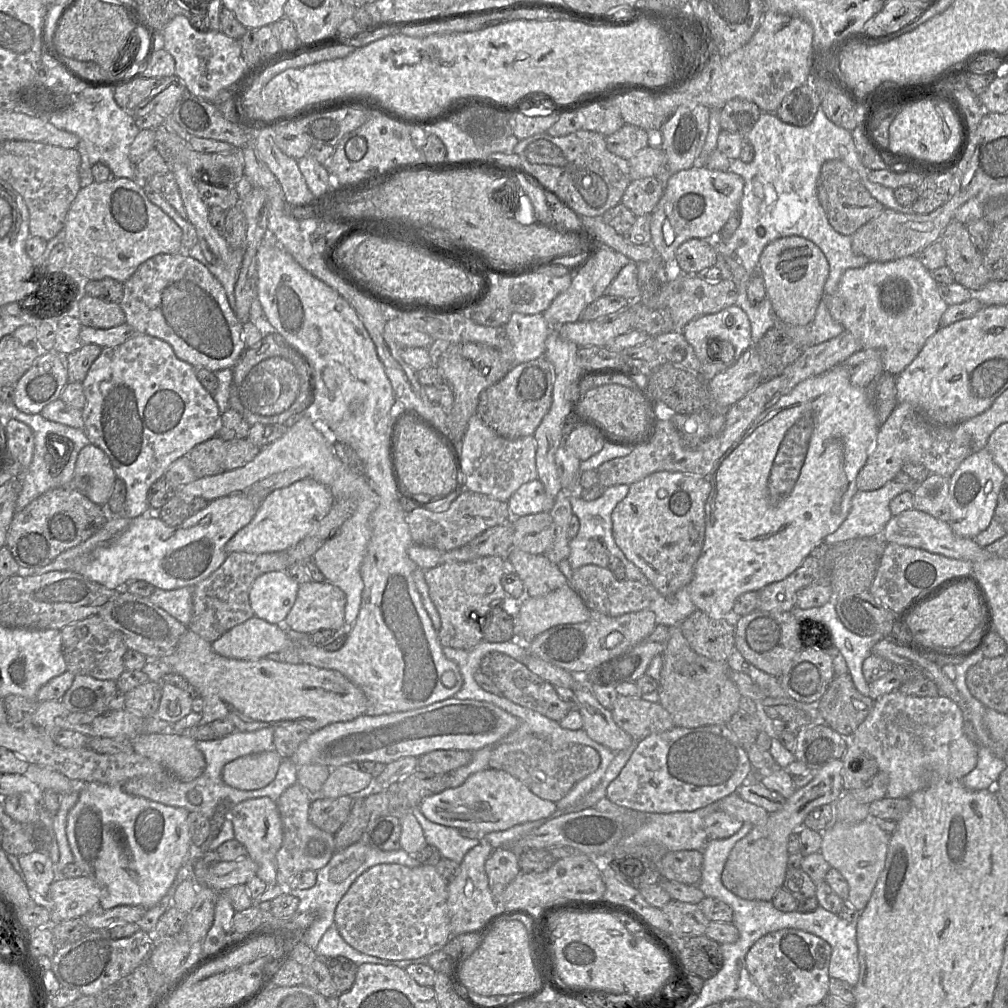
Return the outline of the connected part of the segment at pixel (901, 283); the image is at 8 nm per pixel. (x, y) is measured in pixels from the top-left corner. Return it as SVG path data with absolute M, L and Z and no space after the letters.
M909 256L883 263L870 261L862 268L846 270L840 279L836 291L831 296L827 297L827 308L832 318L839 322L843 326L844 330L852 333L861 341L863 349L876 349L881 352L884 371L898 375L916 358L926 341L941 327L941 317L947 310L948 305L941 298L939 294L939 285L931 276L931 272L923 266L917 256Z

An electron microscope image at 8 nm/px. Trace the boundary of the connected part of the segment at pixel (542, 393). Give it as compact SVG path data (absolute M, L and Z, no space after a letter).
M545 356L513 365L496 384L483 390L479 396L477 414L499 436L517 439L534 435L552 403L554 368Z

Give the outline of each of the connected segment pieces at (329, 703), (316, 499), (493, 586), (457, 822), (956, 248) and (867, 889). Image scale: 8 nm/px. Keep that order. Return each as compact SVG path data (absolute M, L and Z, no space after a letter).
M186 630L176 648L156 660L164 673L183 676L204 701L200 725L224 719L240 732L262 728L301 725L314 732L323 727L353 720L366 714L363 691L338 671L311 664L288 664L267 657L238 660L217 654L211 643Z
M312 477L274 490L260 503L250 523L226 543L225 551L227 554L233 552L261 554L287 550L303 540L318 526L335 501L330 489Z
M481 556L466 562L442 563L432 569L424 570L424 578L428 585L430 598L441 618L441 627L437 632L442 647L468 650L476 646L483 640L481 622L491 608L495 606L500 606L508 613L514 614L514 606L520 600L514 600L502 587L501 579L507 570L509 567L506 559L498 556Z
M490 767L472 774L458 787L446 788L440 793L424 798L418 807L420 812L433 823L484 833L506 830L518 824L539 820L552 815L557 810L554 802L538 797L519 779L506 771Z
M952 221L944 230L940 242L954 282L969 291L977 291L991 281L983 255L973 243L967 225Z
M868 820L859 823L836 821L822 832L820 853L831 868L838 870L849 885L847 903L862 912L868 904L881 871L884 868L890 836Z

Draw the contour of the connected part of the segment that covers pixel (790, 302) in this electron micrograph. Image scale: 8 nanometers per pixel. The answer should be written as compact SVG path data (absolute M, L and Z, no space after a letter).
M800 236L779 238L761 253L759 272L778 320L793 326L810 325L824 297L824 285L829 276L829 263L822 250Z

